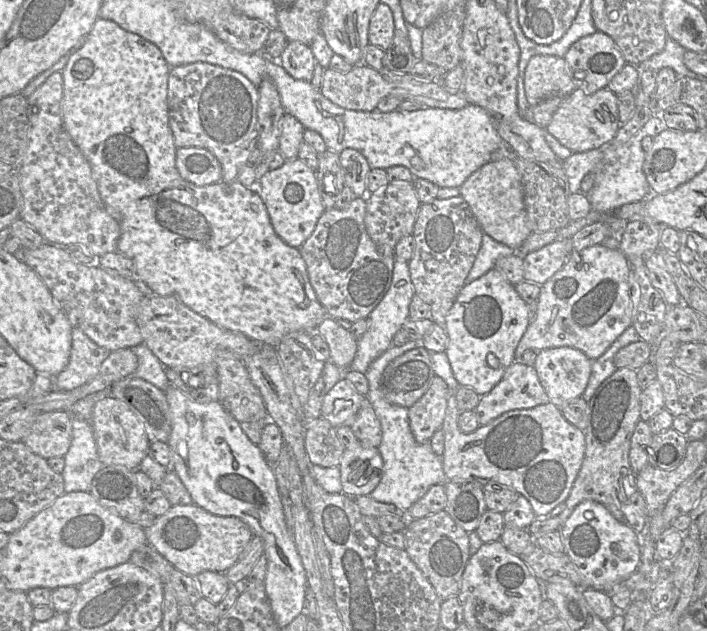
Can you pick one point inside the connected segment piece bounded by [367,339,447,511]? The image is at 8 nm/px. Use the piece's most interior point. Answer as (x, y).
(410, 468)

